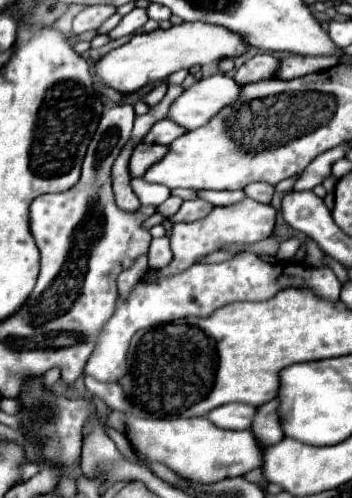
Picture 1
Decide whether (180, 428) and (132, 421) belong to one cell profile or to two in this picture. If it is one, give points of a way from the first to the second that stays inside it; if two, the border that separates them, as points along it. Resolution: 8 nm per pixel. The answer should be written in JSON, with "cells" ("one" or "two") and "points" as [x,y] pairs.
{"cells":"one","points":[[175,439]]}

